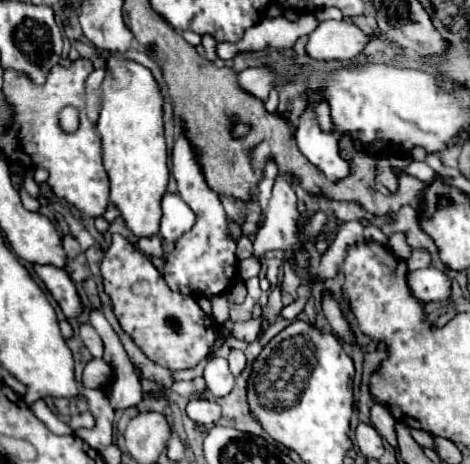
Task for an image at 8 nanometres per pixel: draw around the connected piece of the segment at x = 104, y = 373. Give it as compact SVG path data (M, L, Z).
M94 358L92 362L88 362L88 366L84 368L84 376L82 382L88 388L102 388L102 384L106 384L106 380L110 380L110 366L102 360L102 358Z

